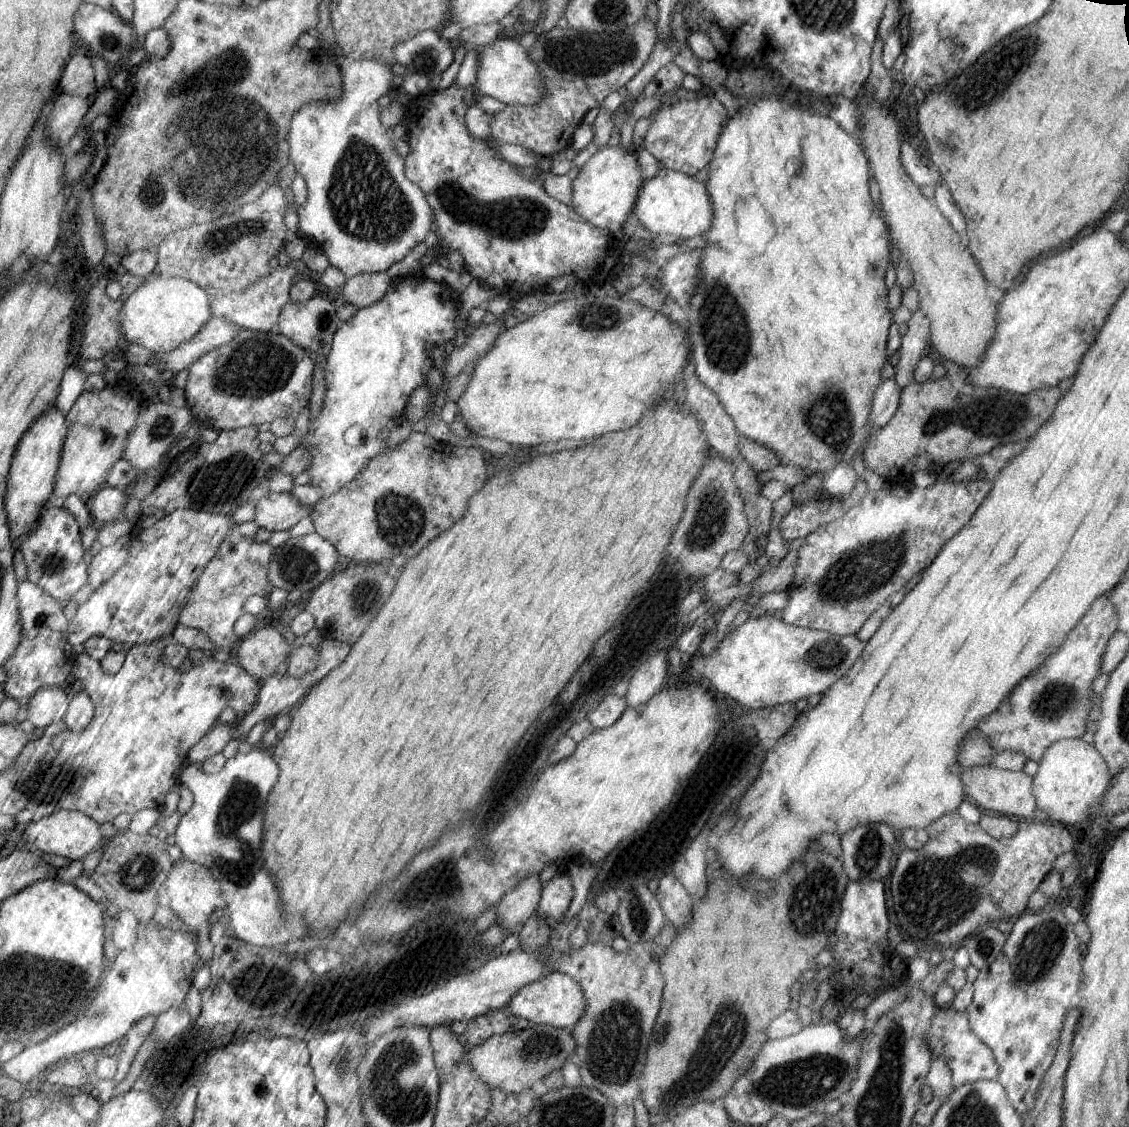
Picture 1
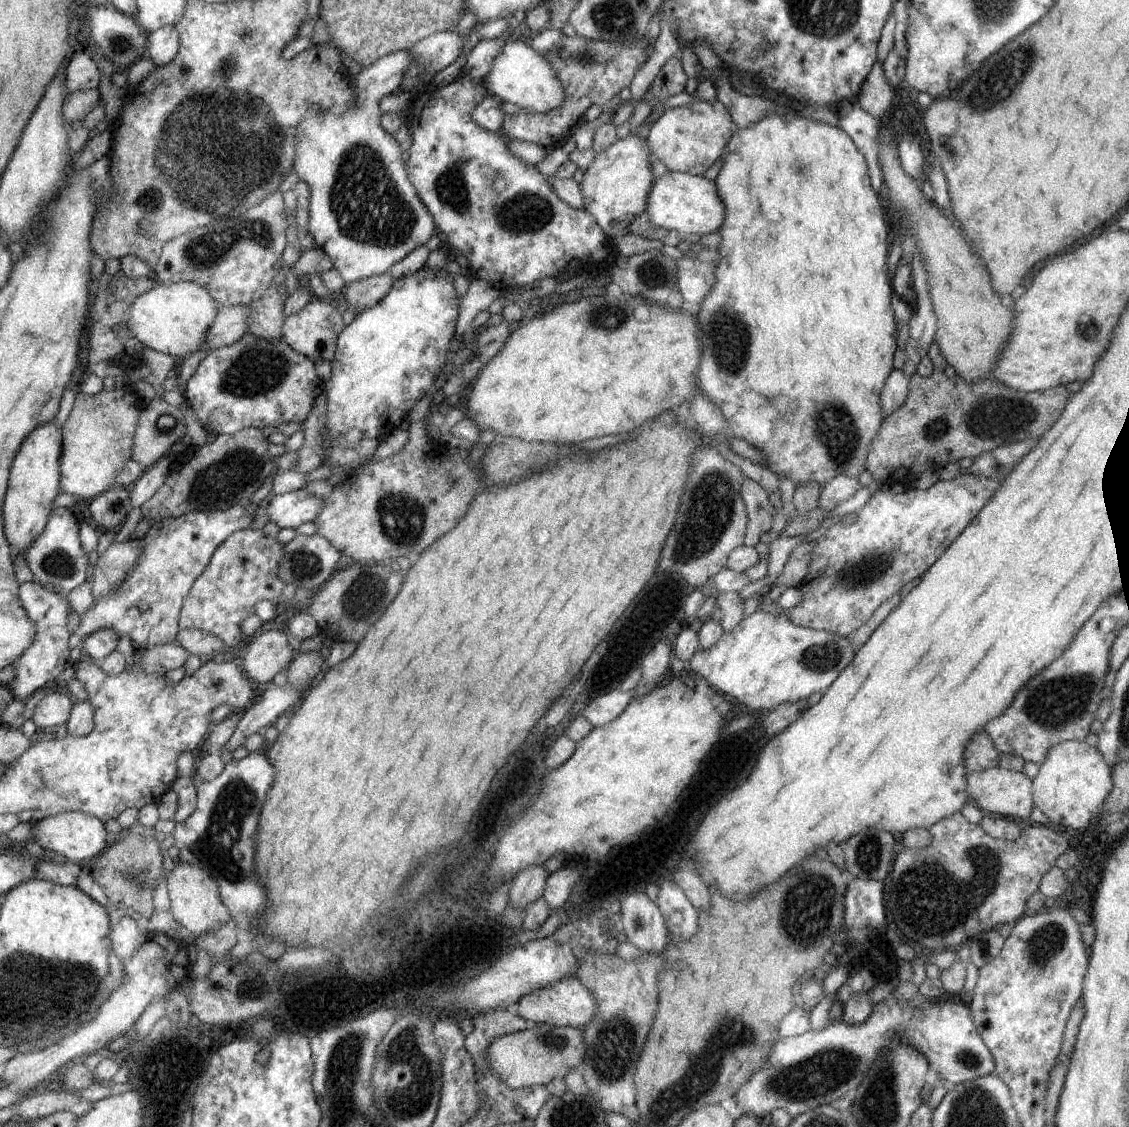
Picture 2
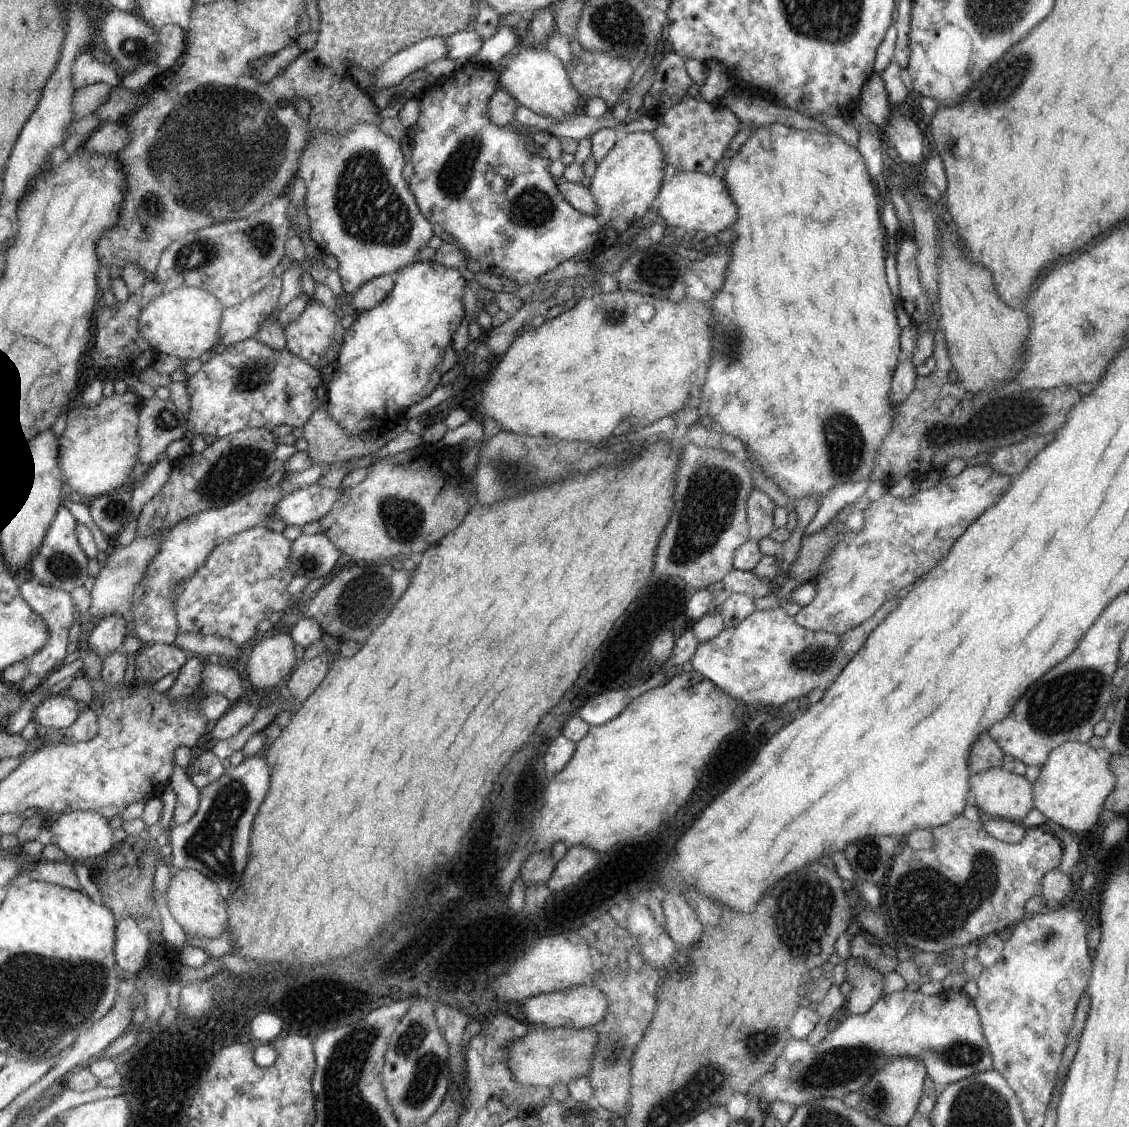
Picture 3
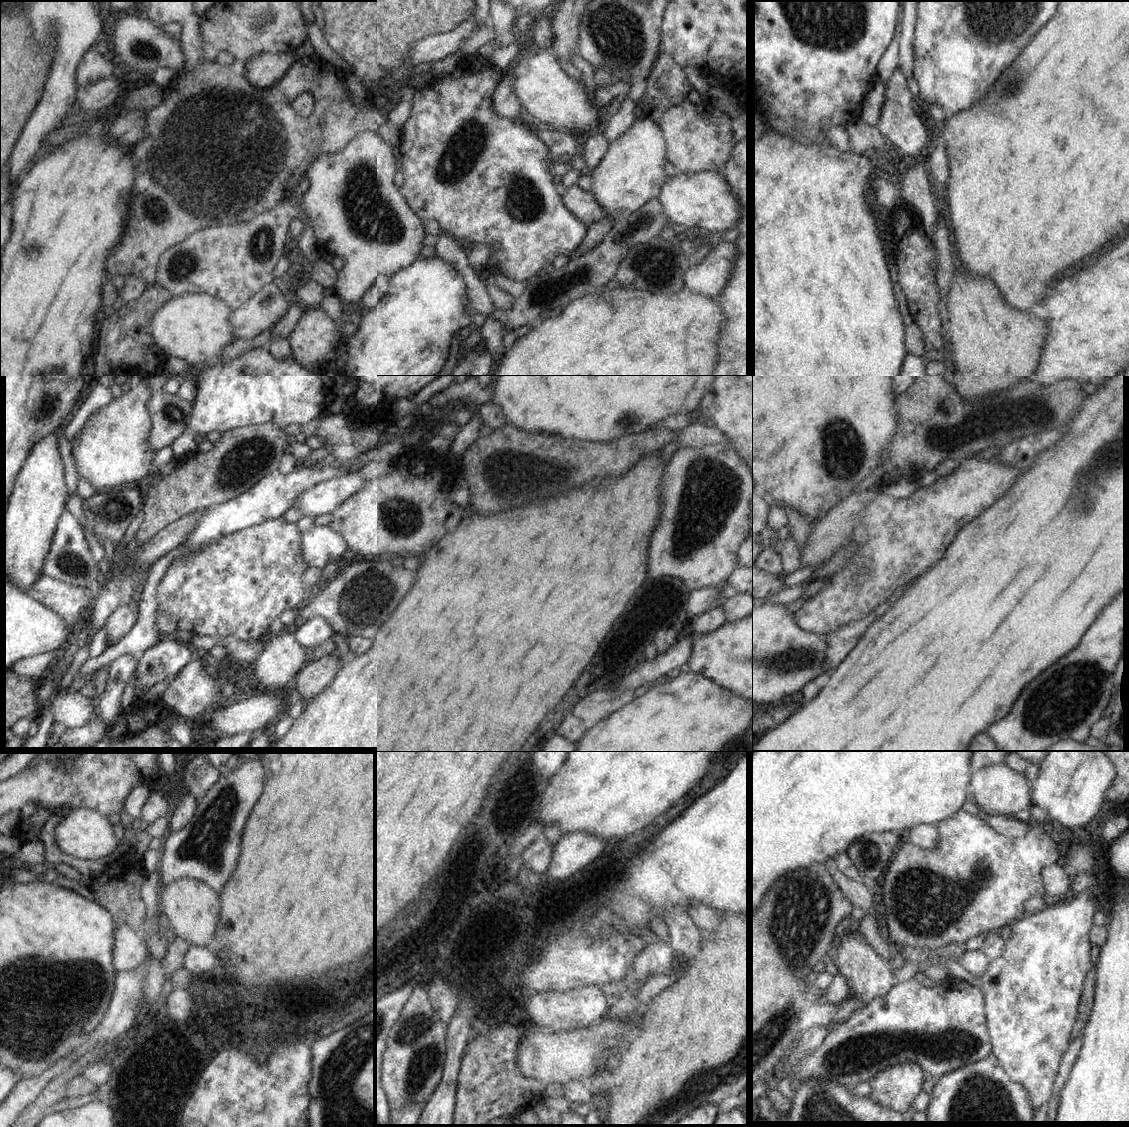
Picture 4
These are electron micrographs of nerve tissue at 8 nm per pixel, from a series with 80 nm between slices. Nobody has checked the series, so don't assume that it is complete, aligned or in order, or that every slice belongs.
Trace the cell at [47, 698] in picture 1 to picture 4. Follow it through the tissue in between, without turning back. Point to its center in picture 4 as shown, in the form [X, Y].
[73, 709]

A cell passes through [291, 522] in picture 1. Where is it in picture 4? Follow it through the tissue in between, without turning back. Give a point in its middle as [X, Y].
[324, 498]

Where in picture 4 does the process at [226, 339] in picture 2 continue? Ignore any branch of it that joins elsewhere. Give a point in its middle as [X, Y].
[260, 314]

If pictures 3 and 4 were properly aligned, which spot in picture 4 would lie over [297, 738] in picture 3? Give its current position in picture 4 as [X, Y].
[303, 733]

